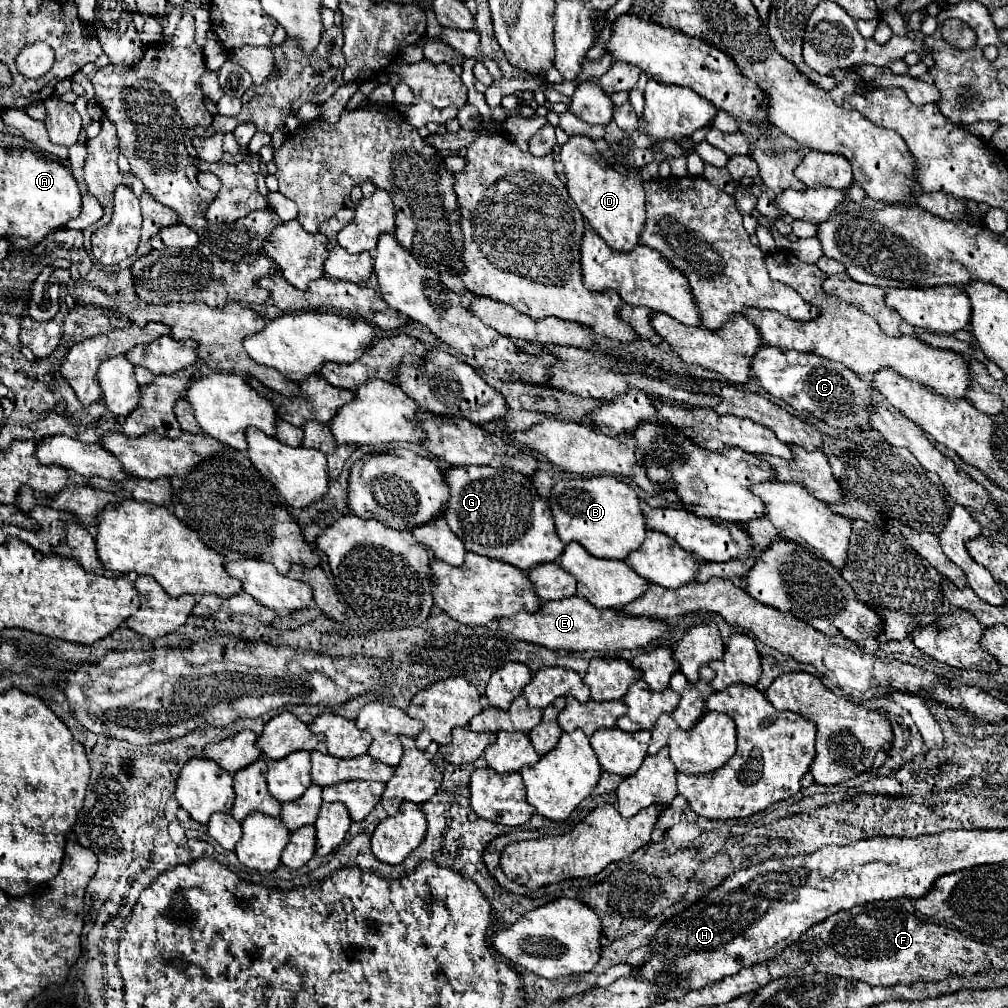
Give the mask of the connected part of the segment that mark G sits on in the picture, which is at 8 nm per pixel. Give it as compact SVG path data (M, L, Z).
M471 465L451 467L445 471L445 483L449 485L449 501L443 515L445 519L437 517L411 529L415 539L431 549L437 559L459 567L467 549L527 571L535 565L555 561L561 555L565 545L557 537L551 509L539 497L529 477L515 471Z

